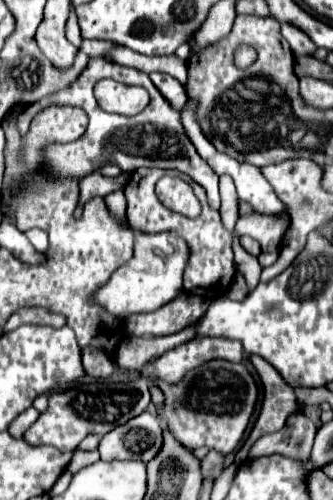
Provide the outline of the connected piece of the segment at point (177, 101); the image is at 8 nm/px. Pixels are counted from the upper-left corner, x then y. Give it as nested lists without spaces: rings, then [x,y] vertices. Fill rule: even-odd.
[[[153,72],[153,74],[149,74],[149,78],[153,80],[153,84],[155,84],[157,88],[161,88],[161,94],[163,94],[177,110],[181,110],[181,106],[187,102],[183,84],[181,84],[179,80],[175,80],[173,76],[163,74],[163,72]]]

